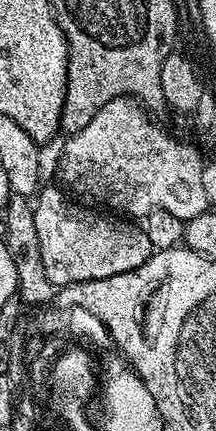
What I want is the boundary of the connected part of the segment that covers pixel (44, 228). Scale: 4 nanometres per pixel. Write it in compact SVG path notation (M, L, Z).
M62 187L46 188L38 193L33 207L37 240L41 242L41 262L45 262L45 274L51 284L66 286L125 274L137 270L137 266L151 257L149 234L138 223L84 206L69 198Z

